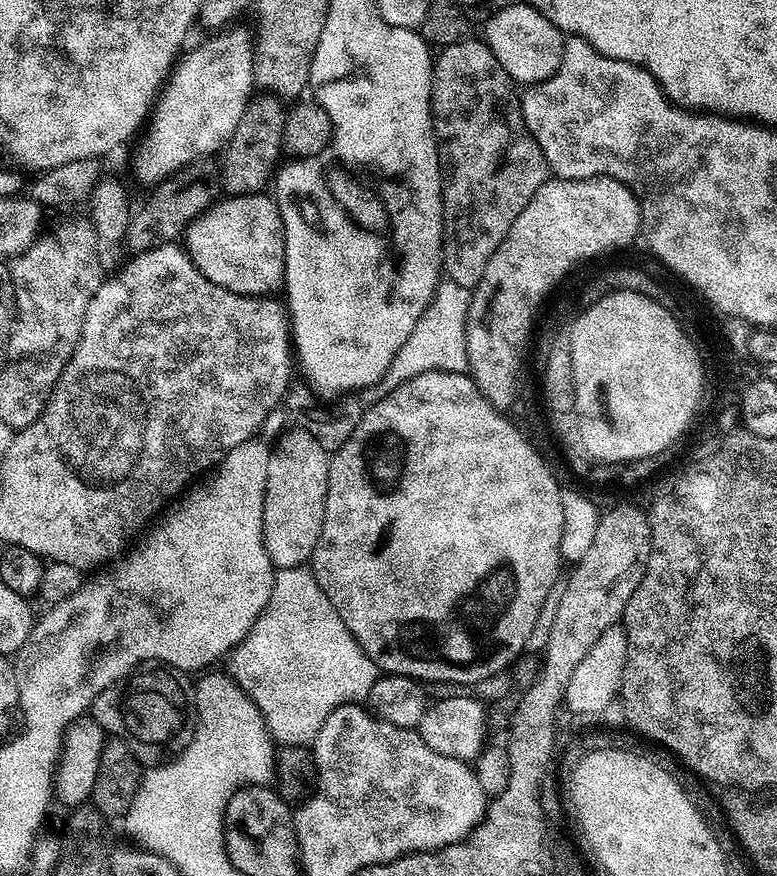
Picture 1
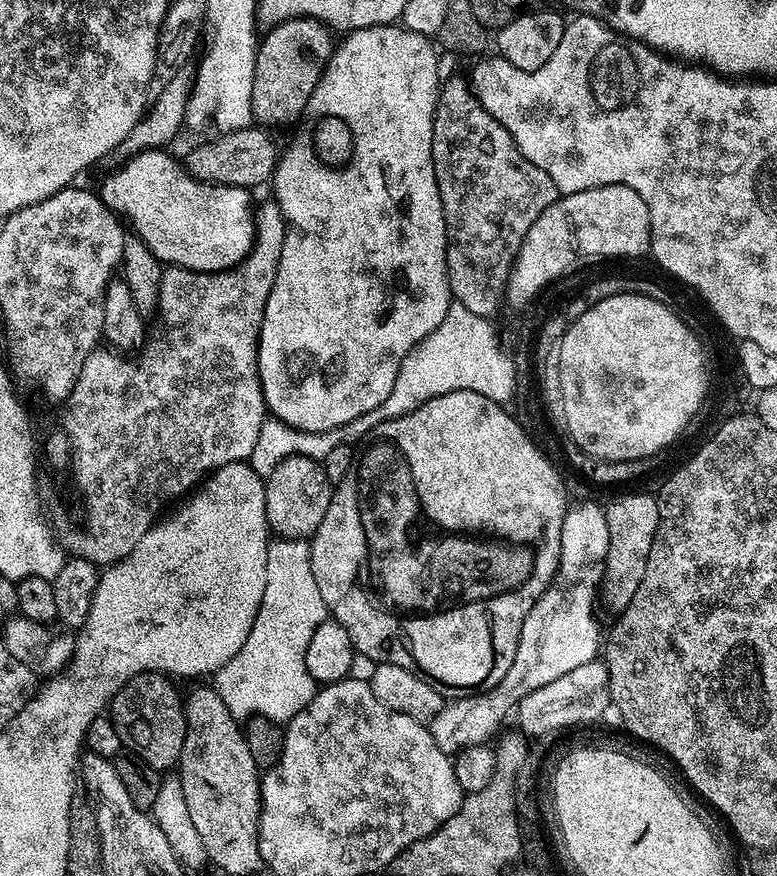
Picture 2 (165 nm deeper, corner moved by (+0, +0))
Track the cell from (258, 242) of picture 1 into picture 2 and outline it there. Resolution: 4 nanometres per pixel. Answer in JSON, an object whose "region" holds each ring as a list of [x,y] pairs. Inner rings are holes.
{"region":[[[151,148],[119,165],[98,187],[100,201],[109,211],[127,221],[130,228],[132,223],[131,231],[164,266],[179,266],[195,272],[224,272],[241,264],[252,252],[252,243],[256,237],[253,193],[247,188],[230,184],[201,182],[196,177],[189,176],[185,165],[181,161],[179,164],[170,152]]]}

